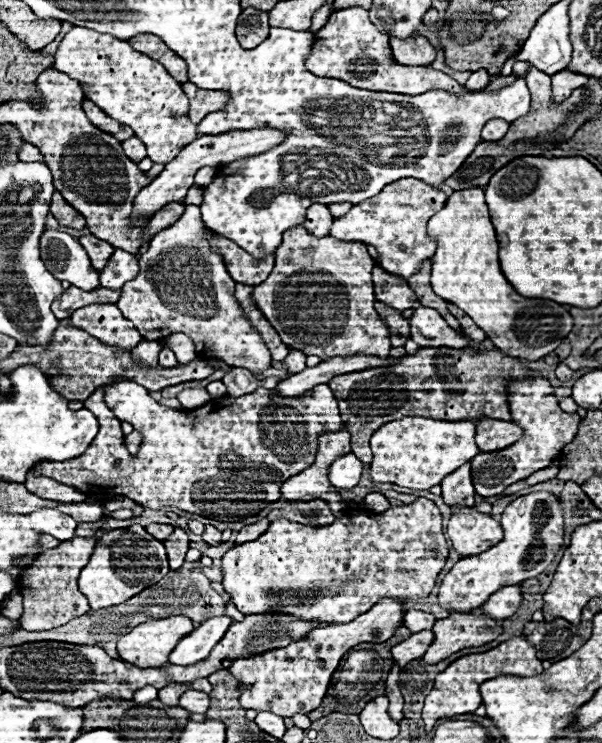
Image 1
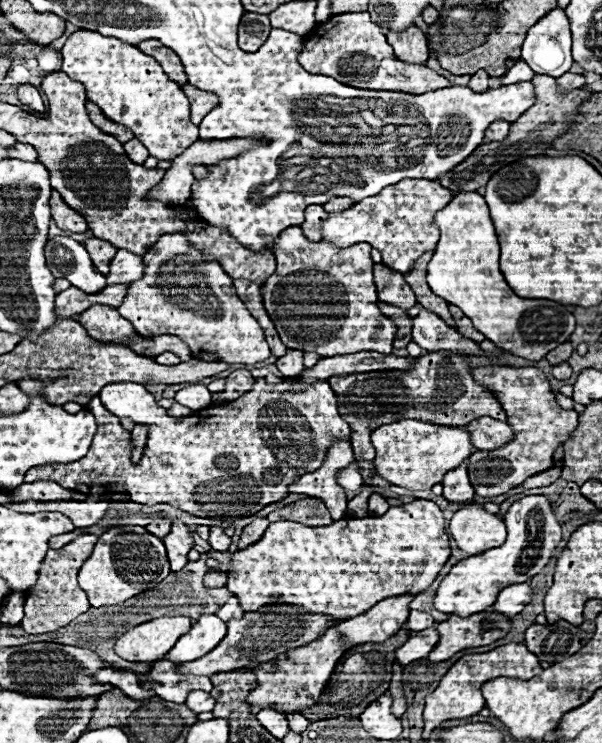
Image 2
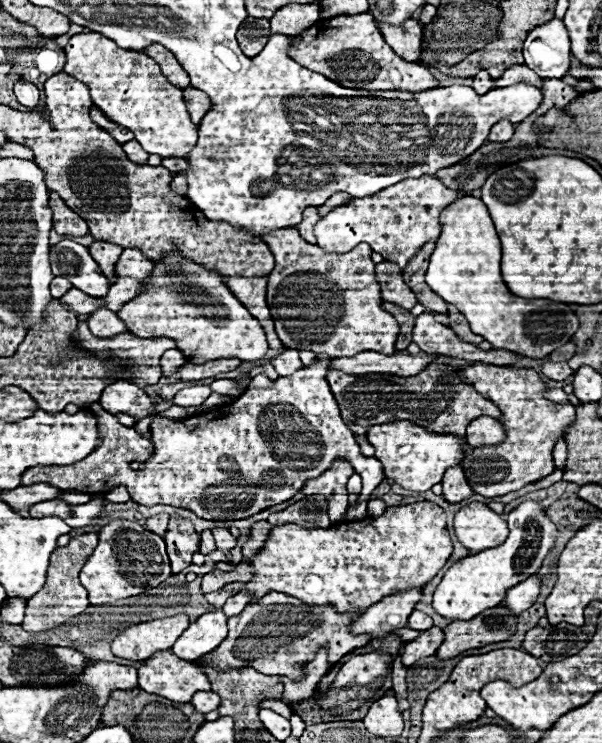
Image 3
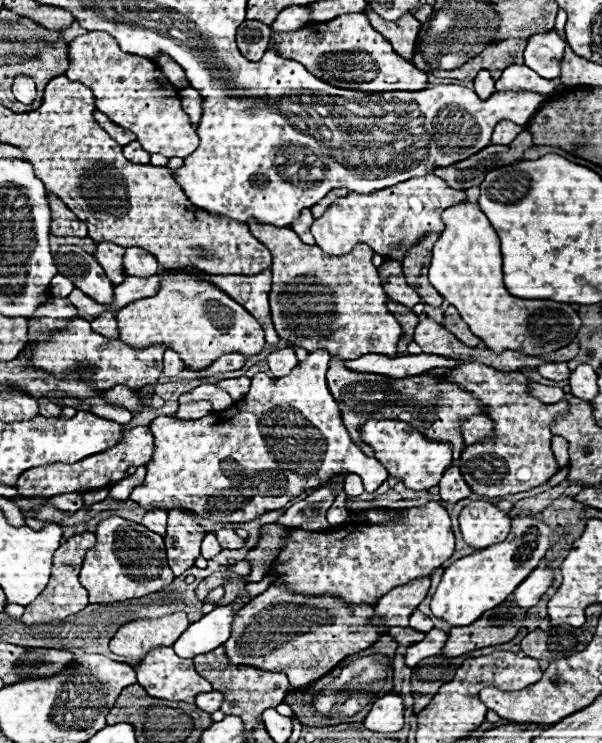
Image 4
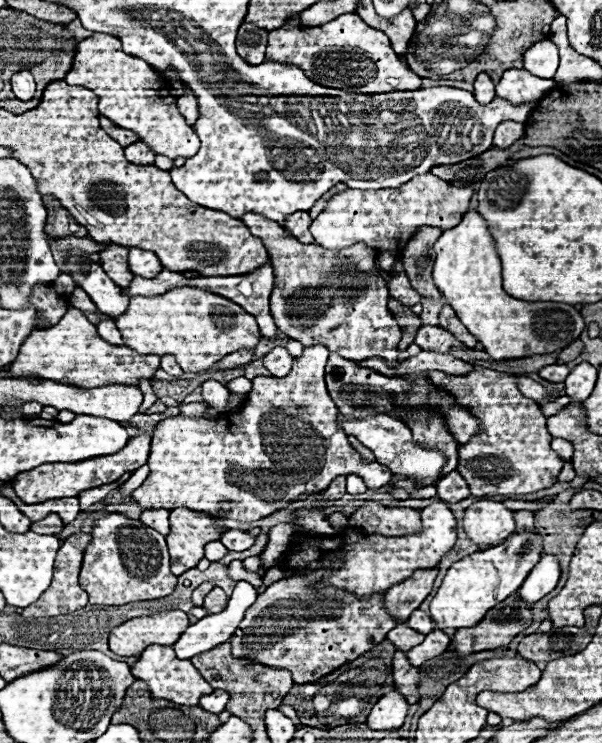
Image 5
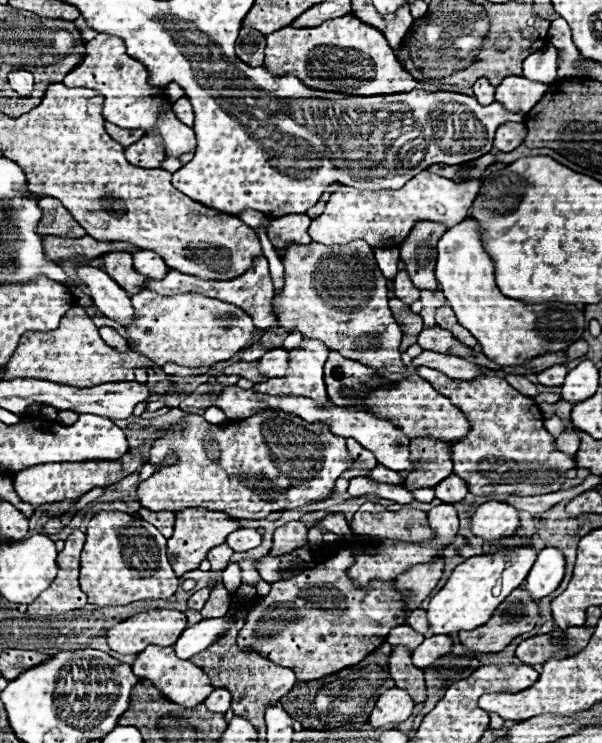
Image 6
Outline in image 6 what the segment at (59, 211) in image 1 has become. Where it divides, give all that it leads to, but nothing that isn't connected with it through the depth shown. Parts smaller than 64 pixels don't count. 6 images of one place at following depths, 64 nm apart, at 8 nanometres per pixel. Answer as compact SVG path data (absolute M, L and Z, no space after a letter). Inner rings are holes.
M44 196L38 202L38 206L42 210L42 218L36 228L40 236L60 236L60 238L86 236L86 230L72 218L72 214L68 214L68 210L60 204L60 200Z

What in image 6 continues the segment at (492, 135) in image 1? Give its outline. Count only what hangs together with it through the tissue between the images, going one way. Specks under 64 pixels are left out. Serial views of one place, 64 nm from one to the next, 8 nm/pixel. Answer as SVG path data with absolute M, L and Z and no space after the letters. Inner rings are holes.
M506 122L496 130L494 148L500 152L516 150L526 138L526 126L522 122Z

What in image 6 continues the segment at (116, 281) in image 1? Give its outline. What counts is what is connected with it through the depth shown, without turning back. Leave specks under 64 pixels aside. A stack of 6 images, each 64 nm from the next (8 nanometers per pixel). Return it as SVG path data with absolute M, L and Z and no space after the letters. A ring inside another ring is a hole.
M140 250L140 252L136 252L132 258L134 258L136 270L138 270L140 274L152 278L152 280L164 278L164 274L166 274L168 270L172 270L172 268L170 268L156 252L152 252L152 250Z

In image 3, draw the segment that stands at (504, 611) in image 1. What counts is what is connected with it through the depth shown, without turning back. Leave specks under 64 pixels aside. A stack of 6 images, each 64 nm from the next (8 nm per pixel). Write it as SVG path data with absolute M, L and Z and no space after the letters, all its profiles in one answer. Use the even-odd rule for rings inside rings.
M538 574L530 576L528 580L520 582L512 590L508 590L508 594L504 598L504 606L508 606L516 614L522 614L536 602L536 598L540 594L540 586L542 586L542 580L538 578Z

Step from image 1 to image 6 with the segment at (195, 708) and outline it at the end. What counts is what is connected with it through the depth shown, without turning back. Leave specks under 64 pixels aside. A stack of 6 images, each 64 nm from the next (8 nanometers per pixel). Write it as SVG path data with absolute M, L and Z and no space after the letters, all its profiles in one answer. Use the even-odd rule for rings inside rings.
M216 688L216 690L204 700L204 704L208 706L208 710L218 712L218 714L224 714L224 712L230 708L230 702L232 702L232 694L230 694L226 688Z

